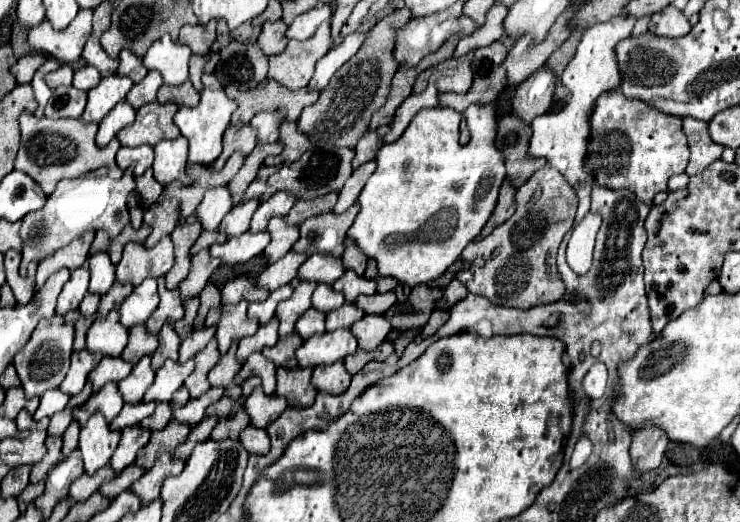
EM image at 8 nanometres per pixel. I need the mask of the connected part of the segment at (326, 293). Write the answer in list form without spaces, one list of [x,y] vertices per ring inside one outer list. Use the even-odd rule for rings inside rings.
[[[318,284],[314,294],[312,294],[312,308],[318,308],[320,312],[328,314],[334,308],[340,308],[344,304],[344,296],[342,292],[334,292],[330,286],[326,284]]]

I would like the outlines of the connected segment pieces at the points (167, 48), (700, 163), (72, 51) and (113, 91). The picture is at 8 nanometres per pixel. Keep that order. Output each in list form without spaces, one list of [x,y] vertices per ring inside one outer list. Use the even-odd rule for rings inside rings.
[[[164,34],[148,48],[142,62],[148,70],[158,70],[166,86],[180,86],[188,80],[190,56],[192,56],[190,48],[178,42],[172,42],[170,36]]]
[[[682,118],[682,128],[688,138],[690,148],[690,162],[686,168],[686,174],[700,174],[706,166],[710,166],[714,160],[722,158],[724,146],[716,144],[708,134],[708,122],[696,120],[696,118]]]
[[[80,10],[70,26],[62,32],[52,30],[50,22],[42,22],[28,32],[28,46],[34,52],[42,52],[60,60],[60,64],[76,62],[82,54],[86,40],[92,34],[92,10]]]
[[[126,76],[102,78],[102,82],[88,92],[88,104],[82,114],[82,120],[90,124],[100,124],[104,116],[108,116],[108,112],[126,98],[130,88],[132,82]]]

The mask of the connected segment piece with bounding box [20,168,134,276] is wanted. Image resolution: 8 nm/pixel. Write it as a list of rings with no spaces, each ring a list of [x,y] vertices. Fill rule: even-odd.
[[[98,168],[80,178],[60,180],[54,192],[46,198],[44,208],[30,212],[22,218],[20,236],[24,246],[22,246],[20,274],[22,276],[26,274],[26,266],[30,262],[46,260],[50,252],[64,248],[66,244],[70,244],[70,240],[76,240],[78,236],[82,236],[82,232],[96,232],[104,228],[104,232],[108,232],[110,238],[116,238],[126,228],[126,224],[130,224],[126,200],[132,190],[134,190],[134,176],[130,168],[124,172],[120,180],[112,180],[106,168]]]

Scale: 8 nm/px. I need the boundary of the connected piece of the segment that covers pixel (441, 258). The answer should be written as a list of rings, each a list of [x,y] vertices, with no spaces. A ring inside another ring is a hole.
[[[468,106],[464,114],[452,108],[428,108],[414,116],[406,132],[392,144],[384,144],[376,156],[376,172],[366,182],[356,204],[360,212],[348,230],[348,238],[354,240],[358,250],[378,262],[380,276],[396,278],[402,284],[418,286],[442,276],[460,256],[464,246],[472,242],[488,216],[492,214],[498,198],[498,188],[506,176],[502,152],[494,146],[496,136],[496,112],[494,106]],[[460,120],[468,120],[470,142],[462,146],[458,142]]]

